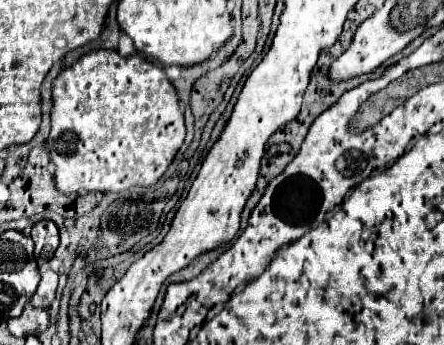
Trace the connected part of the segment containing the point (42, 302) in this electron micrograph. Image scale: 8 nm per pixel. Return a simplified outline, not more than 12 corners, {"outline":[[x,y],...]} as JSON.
{"outline":[[40,267],[38,291],[32,305],[48,309],[56,295],[58,273]]}

